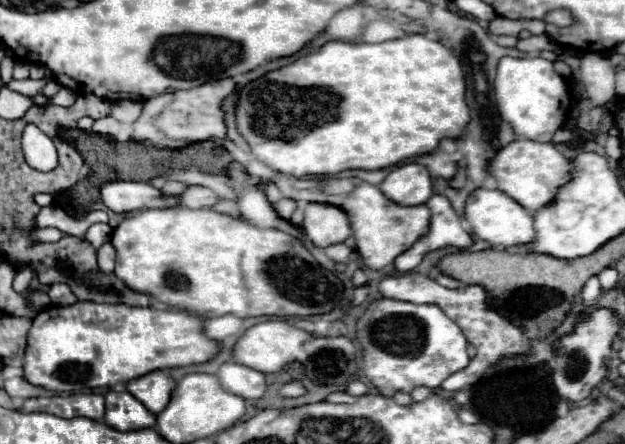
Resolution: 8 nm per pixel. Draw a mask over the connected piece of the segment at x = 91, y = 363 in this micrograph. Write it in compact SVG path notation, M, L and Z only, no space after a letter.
M76 302L72 306L50 306L36 314L24 350L24 380L52 392L82 392L84 388L112 388L116 382L130 382L142 374L164 368L178 368L208 362L218 346L202 330L202 318L176 308L132 308Z

